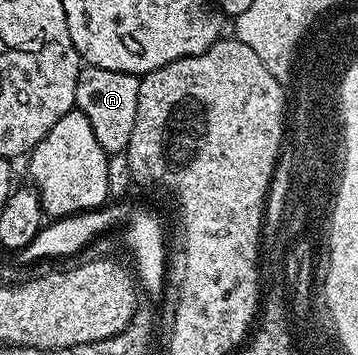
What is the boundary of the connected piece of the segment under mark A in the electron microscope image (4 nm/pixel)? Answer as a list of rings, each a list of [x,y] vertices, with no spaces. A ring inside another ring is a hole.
[[[88,65],[80,69],[75,109],[80,110],[89,119],[93,136],[97,136],[97,144],[101,144],[101,148],[109,156],[126,151],[129,136],[133,132],[133,120],[137,120],[138,95],[139,78],[136,75]]]

